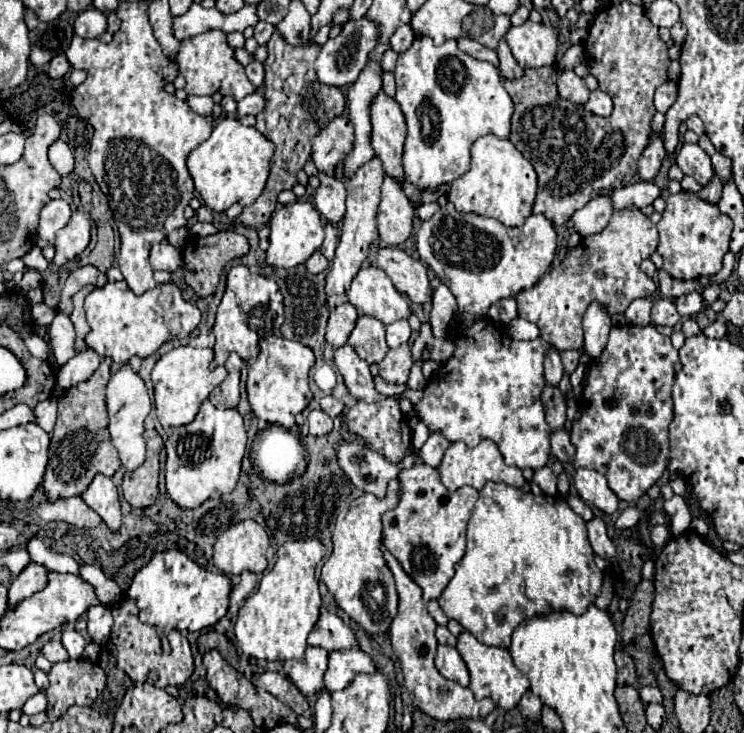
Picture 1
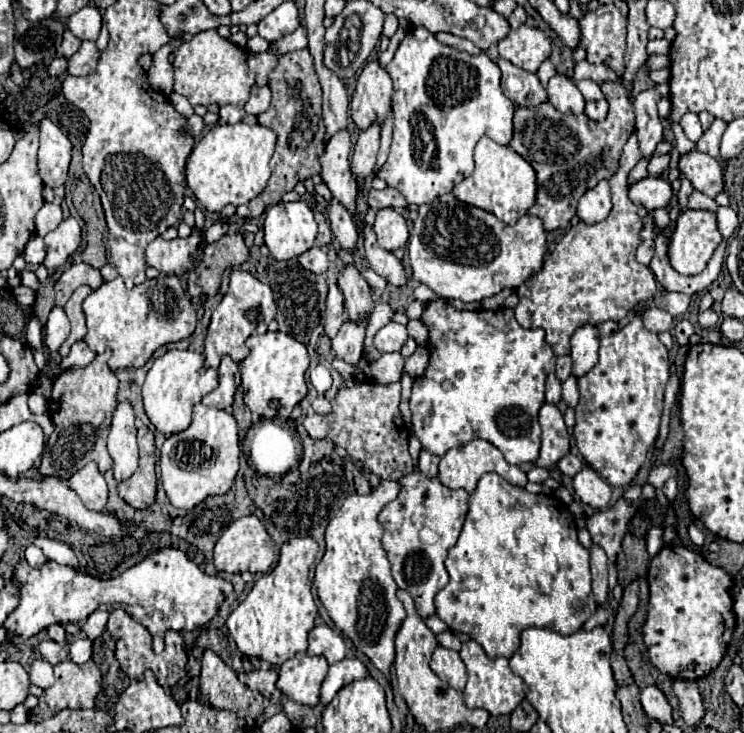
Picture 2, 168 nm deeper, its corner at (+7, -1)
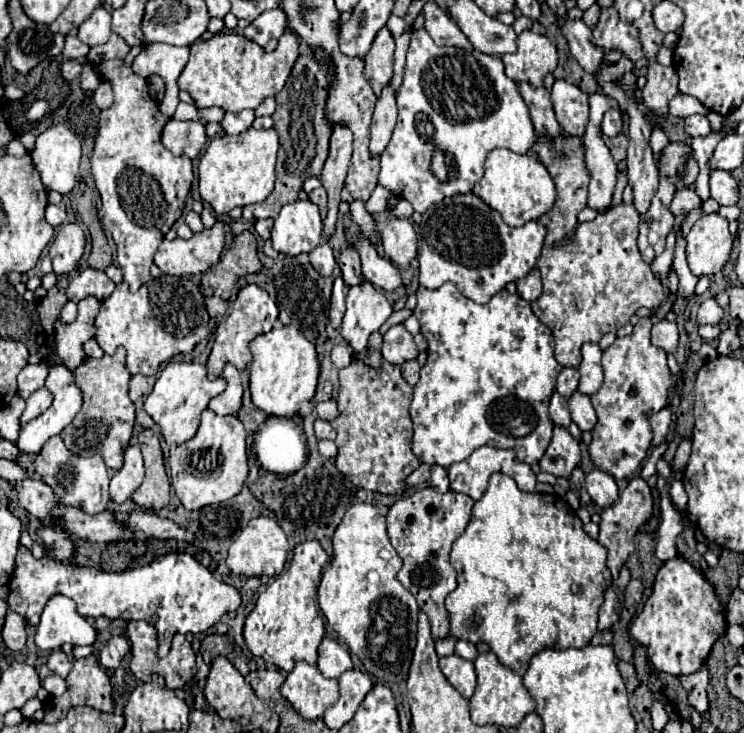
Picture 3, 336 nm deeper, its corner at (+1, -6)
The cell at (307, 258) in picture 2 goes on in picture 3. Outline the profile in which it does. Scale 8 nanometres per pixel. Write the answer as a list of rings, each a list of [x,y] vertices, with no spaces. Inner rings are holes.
[[[323,243],[319,247],[315,247],[311,253],[309,253],[309,259],[311,259],[311,265],[323,275],[323,277],[329,277],[335,269],[335,257],[333,257],[333,249]]]

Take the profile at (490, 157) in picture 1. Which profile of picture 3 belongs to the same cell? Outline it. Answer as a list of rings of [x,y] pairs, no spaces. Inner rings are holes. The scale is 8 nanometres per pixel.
[[[493,149],[485,161],[485,175],[473,189],[491,209],[499,211],[509,227],[521,227],[553,209],[555,183],[547,167],[535,155],[519,155],[509,149]]]

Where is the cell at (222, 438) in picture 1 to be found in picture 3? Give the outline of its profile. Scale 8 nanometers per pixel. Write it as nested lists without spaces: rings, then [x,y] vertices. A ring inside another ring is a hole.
[[[205,409],[197,435],[171,449],[169,467],[173,487],[185,509],[201,509],[205,505],[217,505],[231,499],[241,491],[249,475],[243,423],[235,415],[219,417],[211,409]]]

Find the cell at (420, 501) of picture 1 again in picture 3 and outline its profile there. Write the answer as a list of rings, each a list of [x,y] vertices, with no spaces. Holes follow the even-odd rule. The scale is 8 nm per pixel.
[[[433,487],[421,489],[411,497],[399,499],[387,513],[387,533],[389,541],[395,547],[397,555],[403,559],[403,567],[397,573],[397,579],[403,583],[405,589],[413,593],[419,603],[419,609],[431,621],[431,635],[433,639],[449,637],[449,613],[445,609],[445,597],[457,587],[455,571],[449,563],[449,551],[455,539],[465,531],[473,499],[459,493],[437,493]]]

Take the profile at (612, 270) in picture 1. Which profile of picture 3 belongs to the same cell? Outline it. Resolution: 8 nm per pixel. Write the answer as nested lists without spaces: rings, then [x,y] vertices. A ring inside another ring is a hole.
[[[617,205],[607,213],[597,215],[597,219],[589,223],[579,223],[575,231],[575,239],[563,247],[543,247],[537,267],[541,271],[543,265],[543,293],[537,301],[531,303],[535,315],[551,327],[555,337],[555,359],[563,367],[579,367],[579,351],[583,343],[597,343],[605,333],[615,333],[619,327],[627,325],[639,307],[657,309],[663,299],[663,287],[659,279],[651,273],[651,267],[641,259],[637,249],[637,227],[639,213],[633,205]]]

